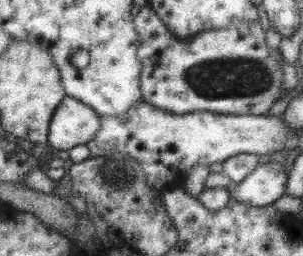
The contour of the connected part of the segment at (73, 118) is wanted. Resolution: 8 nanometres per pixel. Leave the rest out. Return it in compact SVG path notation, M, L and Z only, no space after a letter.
M65 95L50 118L46 143L54 152L85 145L98 131L98 126L99 115L92 108Z

